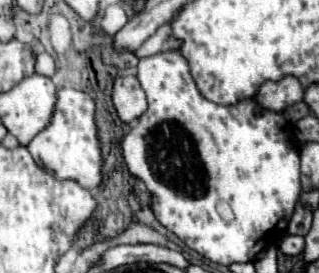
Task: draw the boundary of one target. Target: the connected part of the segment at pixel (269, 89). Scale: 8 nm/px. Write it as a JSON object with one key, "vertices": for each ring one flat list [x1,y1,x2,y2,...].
{"vertices":[[285,76,279,82,265,82,255,98,253,98,263,110,271,112,283,112,285,108,297,104,303,100,303,88,293,76]]}

